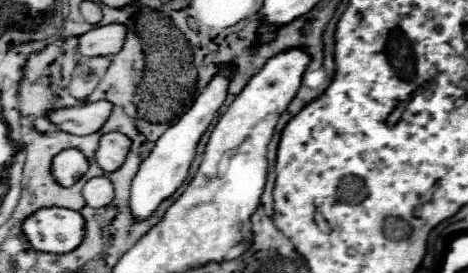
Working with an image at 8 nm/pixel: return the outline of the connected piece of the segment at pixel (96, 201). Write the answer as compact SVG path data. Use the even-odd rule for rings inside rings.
M103 175L85 183L83 197L89 207L105 207L113 201L113 183Z

